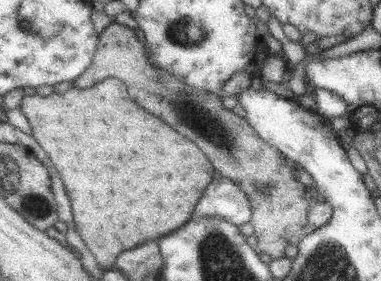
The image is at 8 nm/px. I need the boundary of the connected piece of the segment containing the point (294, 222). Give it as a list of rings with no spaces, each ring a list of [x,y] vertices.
[[[112,22],[99,36],[99,48],[90,68],[79,76],[74,85],[78,88],[92,88],[106,78],[119,78],[130,88],[130,96],[142,104],[148,112],[178,128],[184,136],[194,140],[212,160],[219,177],[235,180],[246,189],[254,208],[254,236],[256,249],[274,259],[286,257],[286,248],[294,236],[304,235],[302,228],[309,222],[312,207],[309,187],[298,179],[297,166],[289,161],[280,149],[268,144],[246,117],[234,114],[224,108],[219,94],[196,88],[178,80],[170,72],[158,68],[145,49],[138,29]]]

